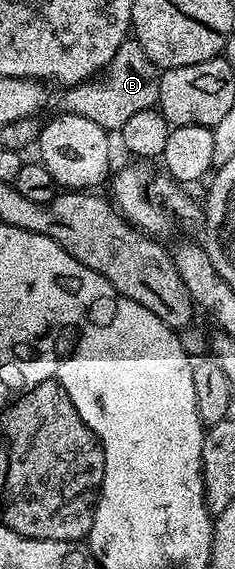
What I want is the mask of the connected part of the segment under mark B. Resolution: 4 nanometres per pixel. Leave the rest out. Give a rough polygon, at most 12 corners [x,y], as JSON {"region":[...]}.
{"region":[[135,38],[63,110],[119,133],[157,106],[161,72]]}

